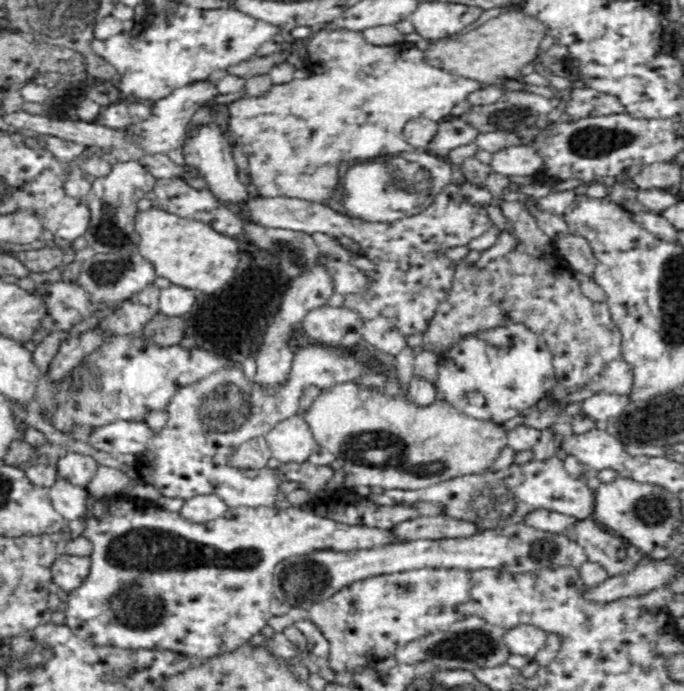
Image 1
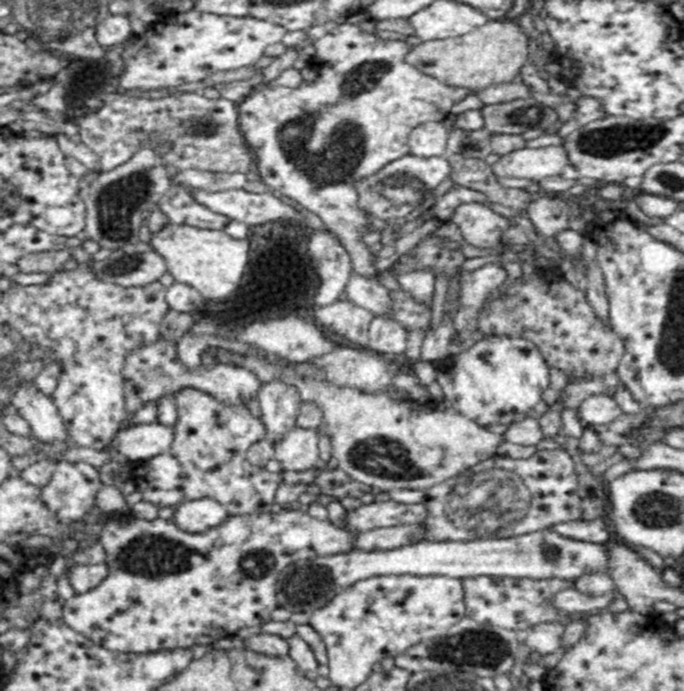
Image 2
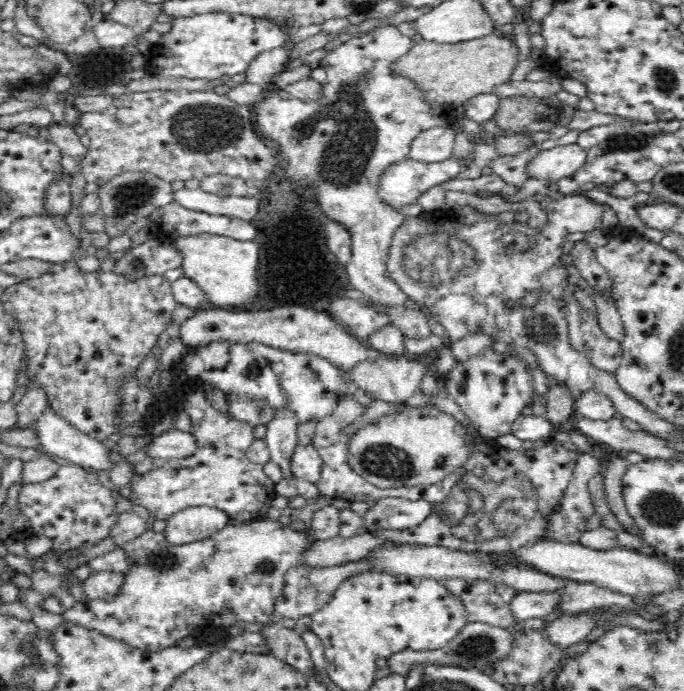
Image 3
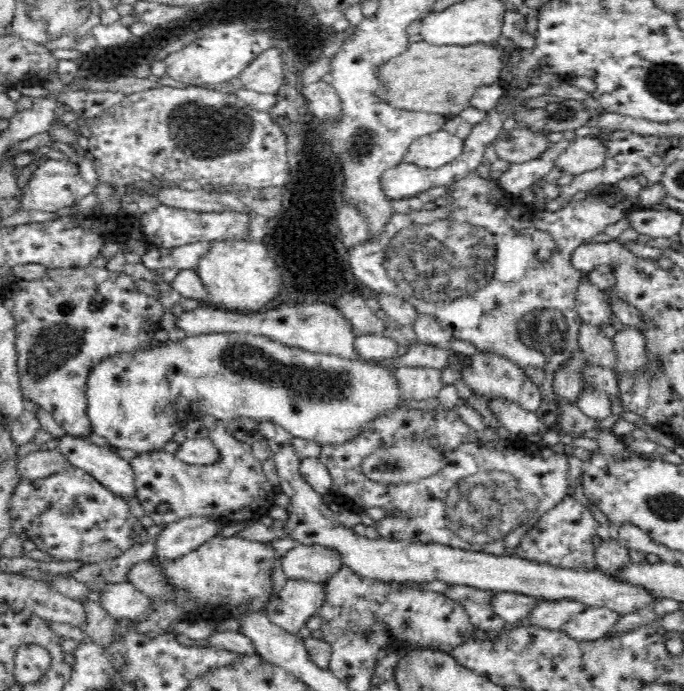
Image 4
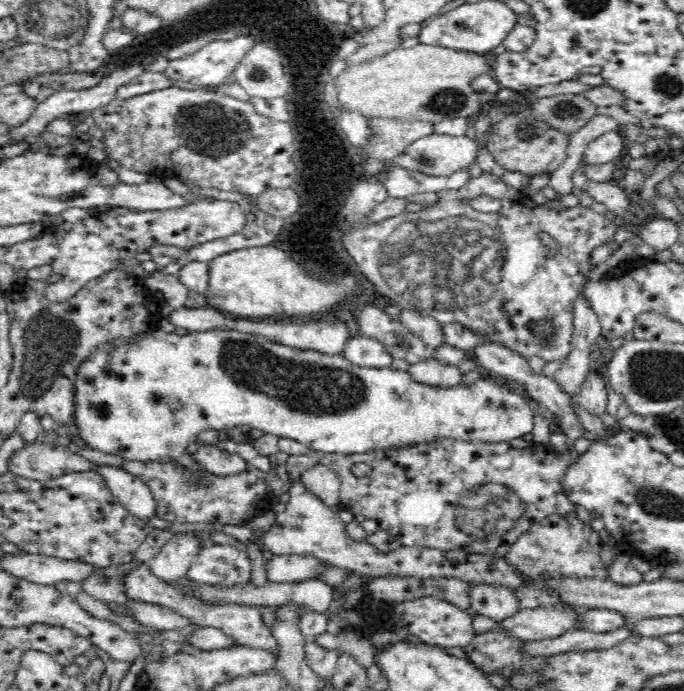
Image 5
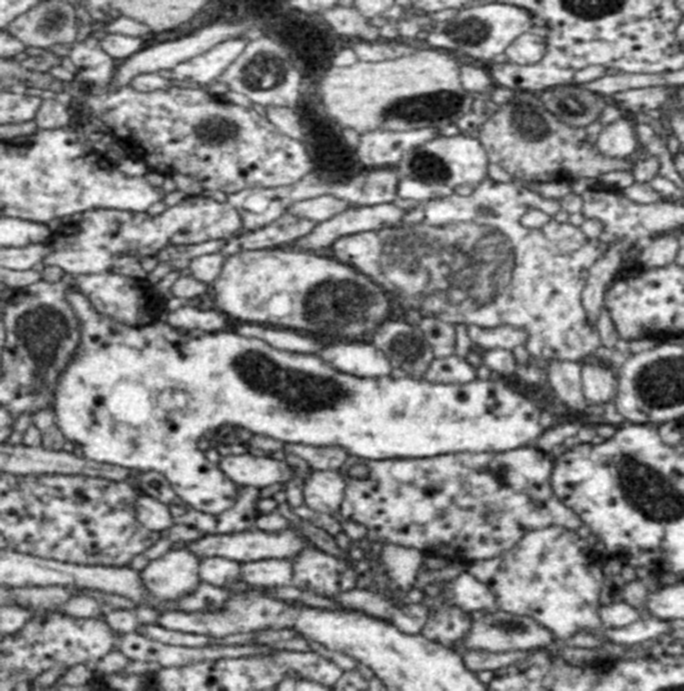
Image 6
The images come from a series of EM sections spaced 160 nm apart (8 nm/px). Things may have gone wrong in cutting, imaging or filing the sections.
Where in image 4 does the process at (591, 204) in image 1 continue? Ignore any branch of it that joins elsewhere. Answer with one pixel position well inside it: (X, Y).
(679, 391)

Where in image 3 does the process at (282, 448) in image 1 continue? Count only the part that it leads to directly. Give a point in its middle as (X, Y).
(306, 463)

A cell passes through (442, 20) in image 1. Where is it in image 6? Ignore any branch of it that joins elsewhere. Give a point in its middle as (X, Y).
(483, 31)

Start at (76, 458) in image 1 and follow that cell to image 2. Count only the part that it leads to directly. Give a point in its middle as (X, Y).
(74, 488)

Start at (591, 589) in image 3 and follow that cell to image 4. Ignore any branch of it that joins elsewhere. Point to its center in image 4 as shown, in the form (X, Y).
(553, 614)

